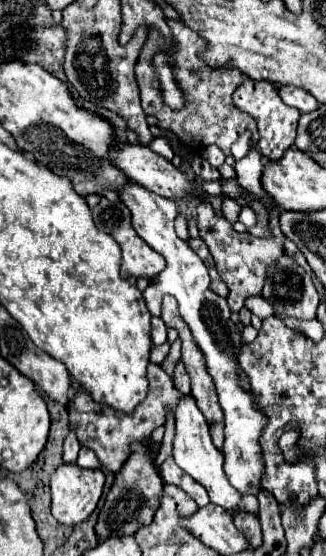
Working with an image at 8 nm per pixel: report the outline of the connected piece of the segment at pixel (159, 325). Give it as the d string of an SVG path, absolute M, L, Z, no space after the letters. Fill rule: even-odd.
M152 317L150 335L152 335L152 343L154 345L162 345L166 341L166 325L164 325L164 321L160 317Z

